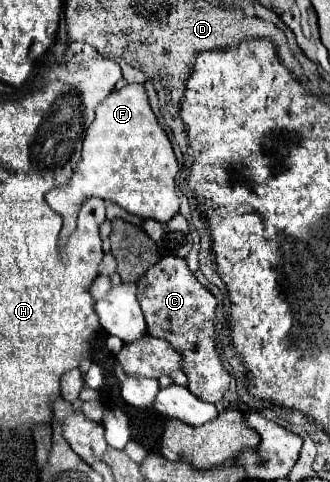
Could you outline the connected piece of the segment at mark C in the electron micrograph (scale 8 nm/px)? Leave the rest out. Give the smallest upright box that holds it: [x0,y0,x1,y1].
[139,257,229,403]

